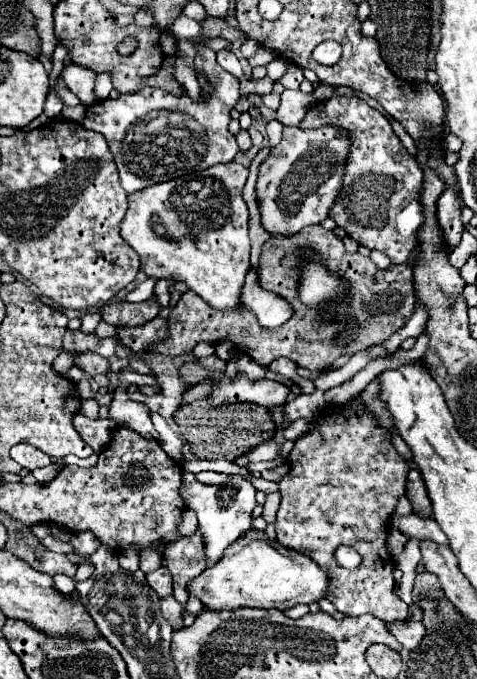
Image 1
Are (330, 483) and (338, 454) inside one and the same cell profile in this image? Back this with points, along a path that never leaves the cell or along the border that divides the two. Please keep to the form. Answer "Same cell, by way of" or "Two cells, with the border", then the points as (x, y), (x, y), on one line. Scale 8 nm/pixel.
Same cell, by way of (334, 469)

